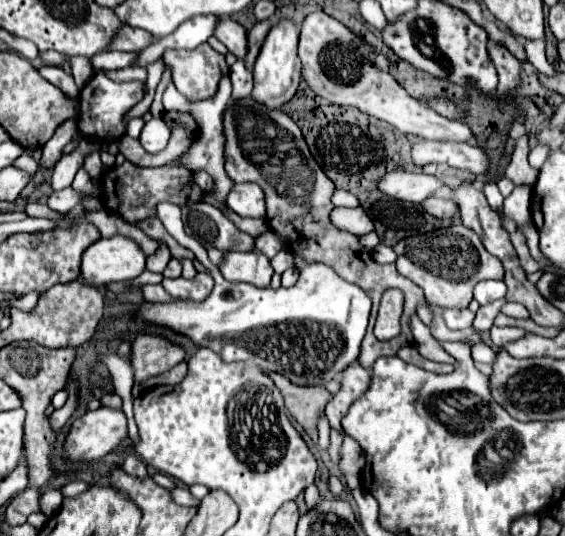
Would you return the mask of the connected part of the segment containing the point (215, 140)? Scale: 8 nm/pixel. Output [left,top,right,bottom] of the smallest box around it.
[163,76,235,209]

